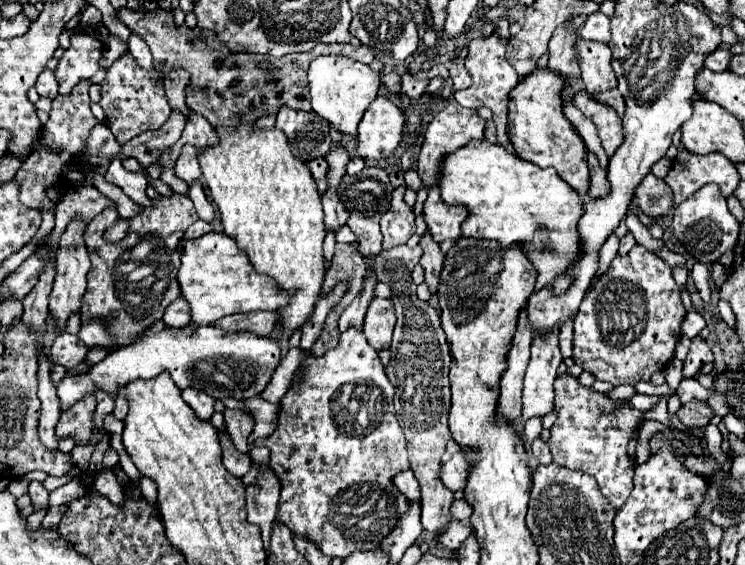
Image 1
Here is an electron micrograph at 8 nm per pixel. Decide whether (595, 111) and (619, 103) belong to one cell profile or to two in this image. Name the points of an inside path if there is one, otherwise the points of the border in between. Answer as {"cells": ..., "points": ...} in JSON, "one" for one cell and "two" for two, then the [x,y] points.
{"cells":"two","points":[[593,97],[597,102],[602,102],[613,108],[622,117]]}

